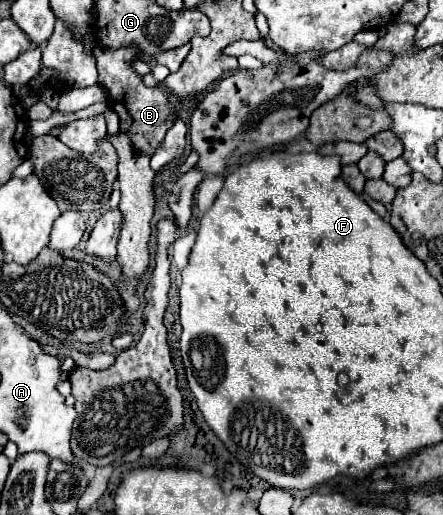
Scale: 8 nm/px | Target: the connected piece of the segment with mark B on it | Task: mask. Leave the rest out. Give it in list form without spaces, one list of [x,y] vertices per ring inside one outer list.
[[[95,48],[97,58],[97,72],[99,72],[99,84],[105,86],[109,92],[109,104],[119,114],[123,122],[123,130],[129,132],[131,142],[137,150],[145,154],[153,154],[157,146],[161,144],[165,132],[171,128],[171,124],[177,118],[177,104],[173,104],[165,90],[161,88],[147,88],[141,82],[141,76],[127,64],[127,60],[135,58],[135,48]]]

